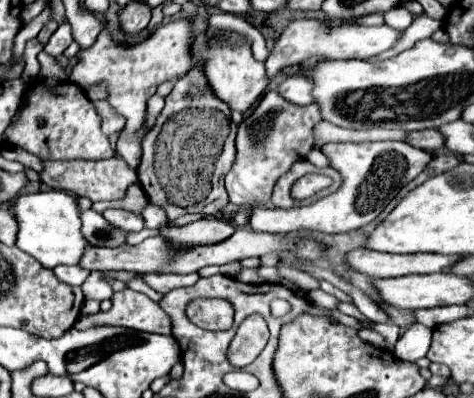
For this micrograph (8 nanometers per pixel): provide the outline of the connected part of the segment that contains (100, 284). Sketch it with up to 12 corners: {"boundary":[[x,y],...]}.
{"boundary":[[93,271],[81,289],[87,299],[111,299],[107,279],[131,281],[127,271]]}

